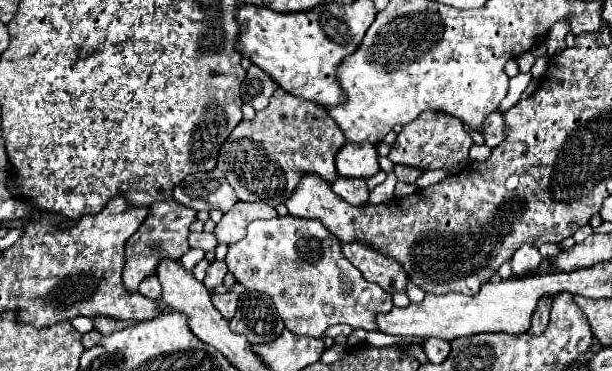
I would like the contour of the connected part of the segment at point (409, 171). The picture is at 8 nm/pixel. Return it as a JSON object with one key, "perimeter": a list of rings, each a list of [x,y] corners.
{"perimeter":[[[396,165],[396,167],[394,167],[394,173],[396,173],[398,181],[404,181],[404,183],[416,183],[416,179],[422,175],[422,169],[408,167],[408,165]]]}

